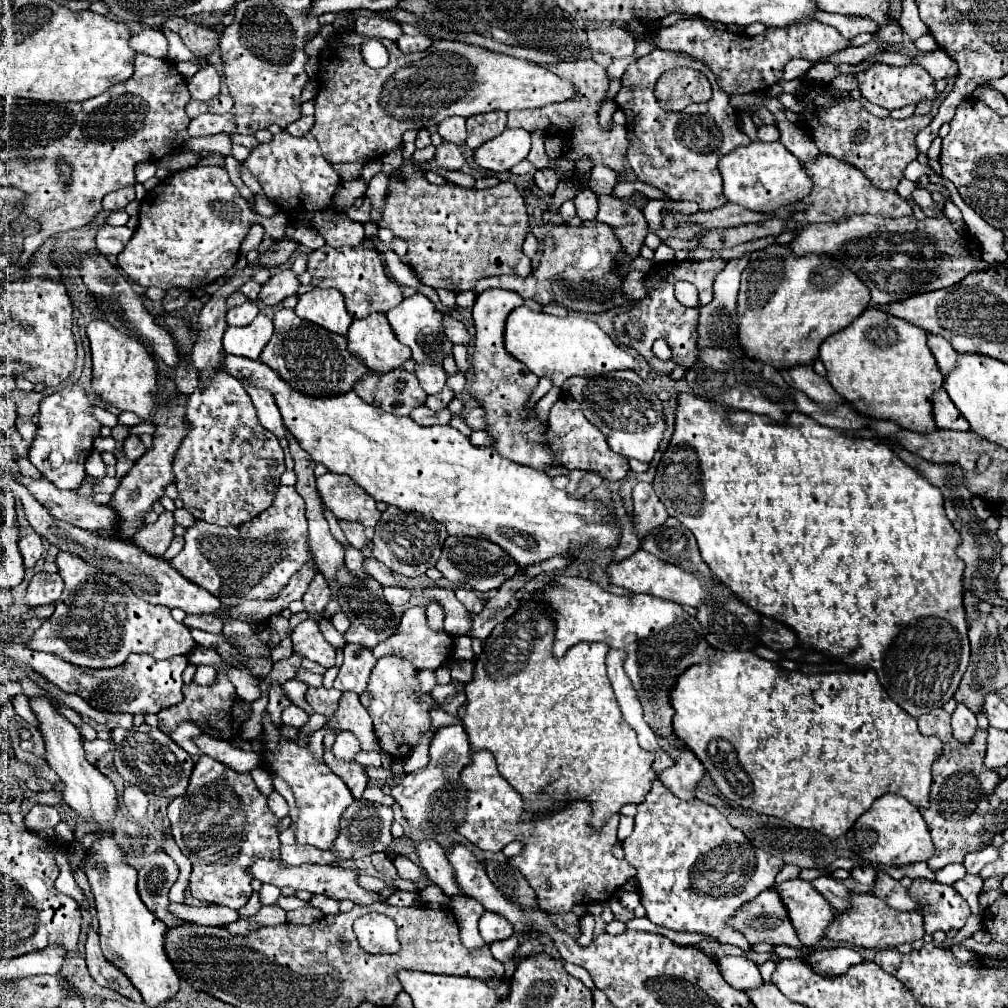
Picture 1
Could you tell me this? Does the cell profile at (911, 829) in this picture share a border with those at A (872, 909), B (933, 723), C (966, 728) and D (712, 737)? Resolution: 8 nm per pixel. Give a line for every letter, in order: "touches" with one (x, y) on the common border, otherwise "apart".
A: apart
B: touches (930, 834)
C: apart
D: touches (881, 796)

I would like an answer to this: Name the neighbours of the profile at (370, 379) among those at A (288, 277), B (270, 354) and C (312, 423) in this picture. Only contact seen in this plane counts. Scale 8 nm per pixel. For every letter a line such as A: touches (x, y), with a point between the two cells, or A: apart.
A: apart
B: touches (359, 380)
C: touches (378, 406)

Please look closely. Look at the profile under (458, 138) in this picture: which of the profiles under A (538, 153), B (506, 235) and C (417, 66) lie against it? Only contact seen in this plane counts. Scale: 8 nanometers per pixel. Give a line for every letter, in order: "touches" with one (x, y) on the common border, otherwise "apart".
A: apart
B: apart
C: touches (451, 116)

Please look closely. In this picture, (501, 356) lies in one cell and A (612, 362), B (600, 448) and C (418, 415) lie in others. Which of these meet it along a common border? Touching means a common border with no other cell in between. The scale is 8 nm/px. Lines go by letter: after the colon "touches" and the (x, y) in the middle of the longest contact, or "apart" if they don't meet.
A: touches (512, 354)
B: touches (549, 447)
C: apart

